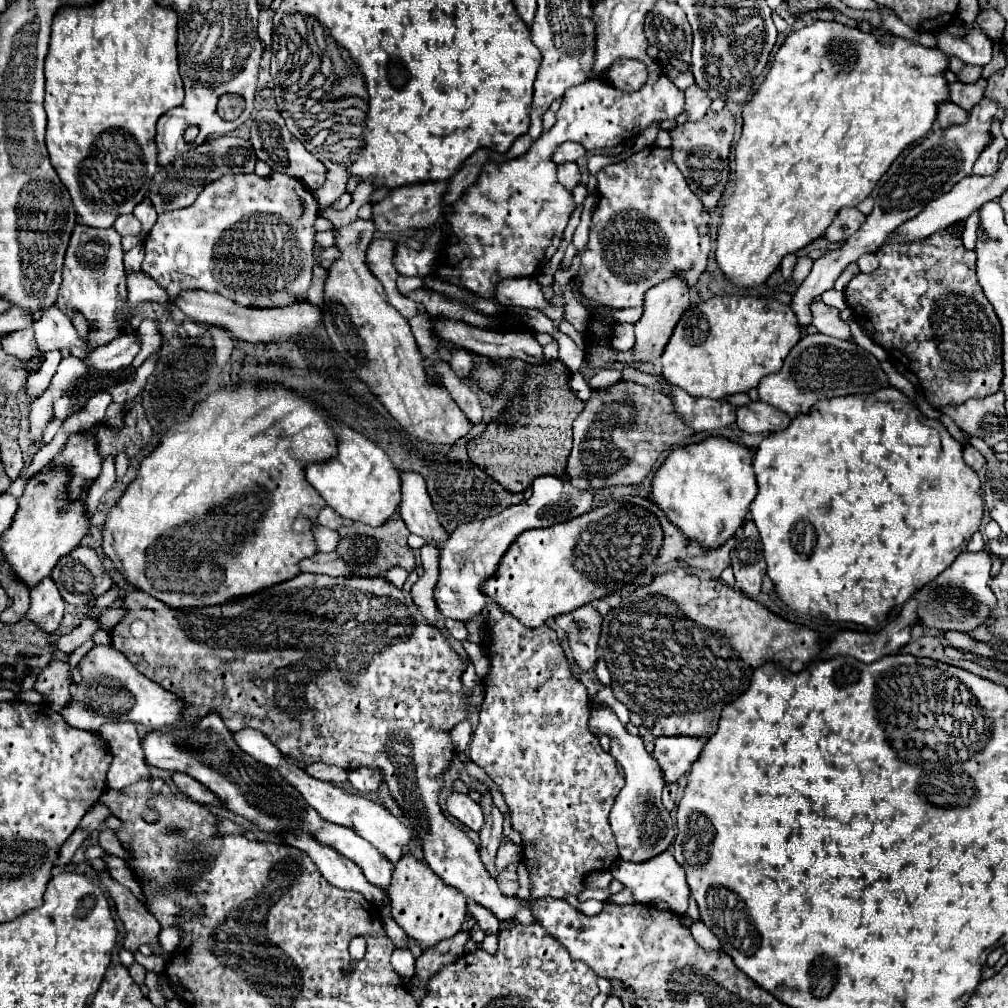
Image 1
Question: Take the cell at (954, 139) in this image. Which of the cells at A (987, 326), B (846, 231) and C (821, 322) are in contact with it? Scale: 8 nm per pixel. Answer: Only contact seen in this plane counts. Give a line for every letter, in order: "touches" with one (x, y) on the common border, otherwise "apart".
A: touches (882, 245)
B: touches (851, 235)
C: touches (810, 310)

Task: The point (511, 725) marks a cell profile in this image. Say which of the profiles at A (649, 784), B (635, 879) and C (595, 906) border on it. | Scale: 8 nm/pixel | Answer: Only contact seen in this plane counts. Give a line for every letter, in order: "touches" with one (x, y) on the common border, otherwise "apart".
A: touches (614, 801)
B: touches (613, 864)
C: touches (571, 895)

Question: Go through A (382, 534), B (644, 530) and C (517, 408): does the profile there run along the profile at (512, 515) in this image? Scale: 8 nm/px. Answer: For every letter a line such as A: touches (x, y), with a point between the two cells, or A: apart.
A: apart
B: touches (516, 539)
C: touches (546, 475)

